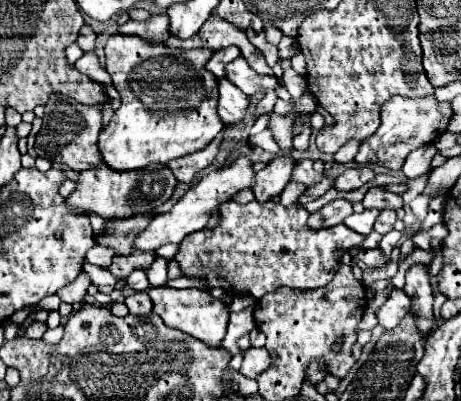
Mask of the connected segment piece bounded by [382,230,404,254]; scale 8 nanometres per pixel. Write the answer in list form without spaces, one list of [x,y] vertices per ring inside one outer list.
[[[396,230],[384,234],[384,238],[382,238],[382,250],[384,250],[384,254],[390,254],[392,248],[398,244],[398,240],[400,240],[402,236],[404,236],[404,232],[396,232]]]

